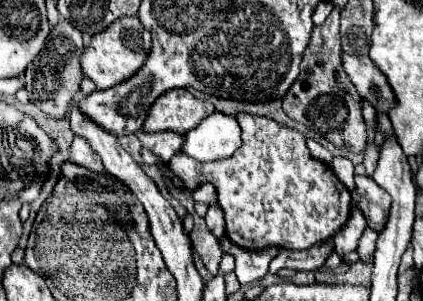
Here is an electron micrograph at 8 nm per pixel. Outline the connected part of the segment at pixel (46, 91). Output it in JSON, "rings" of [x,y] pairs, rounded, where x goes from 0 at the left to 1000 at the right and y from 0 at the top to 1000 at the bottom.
{"rings":[[[142,53],[137,80],[123,86],[104,159],[61,226],[57,272],[61,272],[61,299],[71,312],[71,339],[80,352],[90,352],[95,365],[104,365],[109,379],[118,379],[123,392],[151,392],[165,359],[165,339],[184,312],[189,272],[199,259],[194,226],[189,226],[194,166],[199,166],[199,153],[194,153],[189,100],[175,93],[165,73],[156,73],[156,60]]]}

